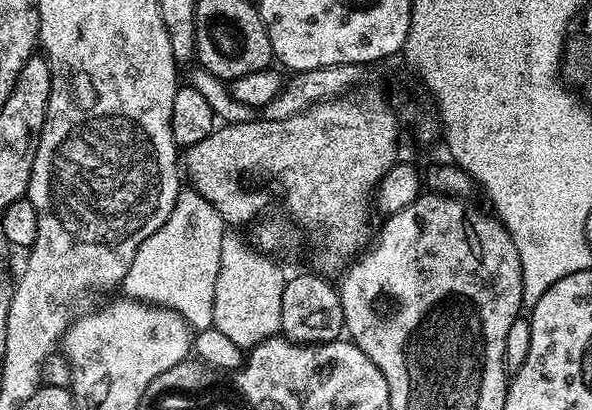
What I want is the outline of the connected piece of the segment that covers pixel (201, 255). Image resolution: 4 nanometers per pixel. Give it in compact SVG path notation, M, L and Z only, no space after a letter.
M183 188L176 196L171 216L136 249L122 292L128 299L173 312L196 331L205 330L213 325L215 281L226 233L227 224L214 206L196 190Z

